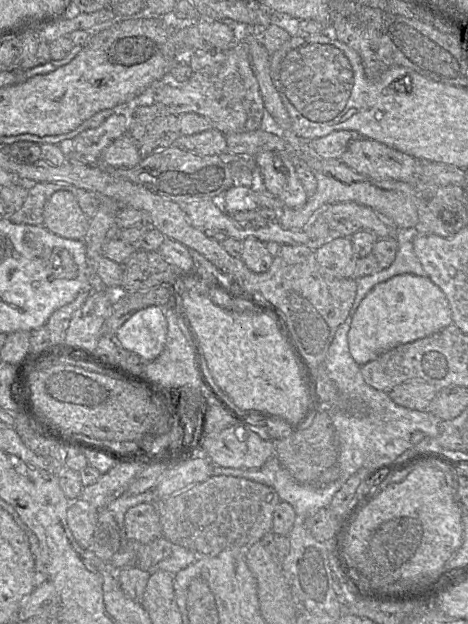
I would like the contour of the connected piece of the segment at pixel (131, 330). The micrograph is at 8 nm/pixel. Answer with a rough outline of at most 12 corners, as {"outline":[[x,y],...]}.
{"outline":[[162,307],[135,312],[115,333],[148,362],[164,350]]}

